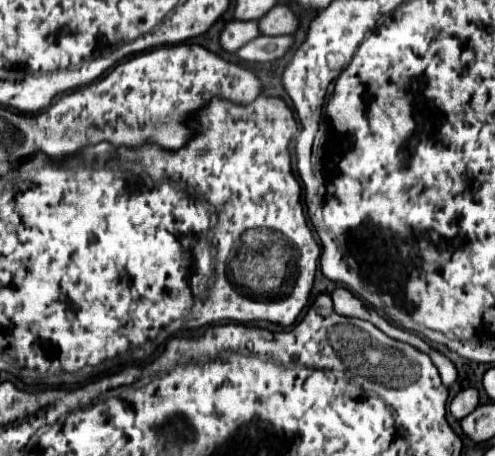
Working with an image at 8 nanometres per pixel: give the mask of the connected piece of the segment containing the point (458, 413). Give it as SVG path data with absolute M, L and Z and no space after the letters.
M469 387L469 389L465 389L465 391L461 391L461 393L455 395L455 399L451 401L449 411L451 411L451 415L455 419L463 419L471 411L475 411L477 405L479 405L479 391L473 389L473 387Z

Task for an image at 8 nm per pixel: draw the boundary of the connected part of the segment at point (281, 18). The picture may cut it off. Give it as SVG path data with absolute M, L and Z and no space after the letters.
M277 5L259 19L259 29L263 35L293 35L299 29L299 17L287 5Z

